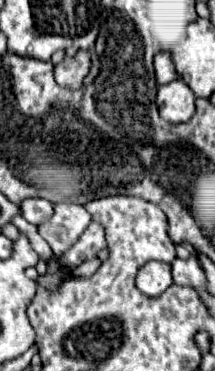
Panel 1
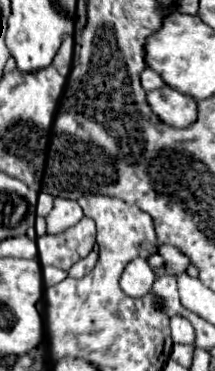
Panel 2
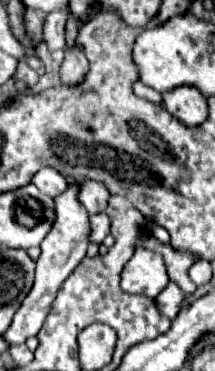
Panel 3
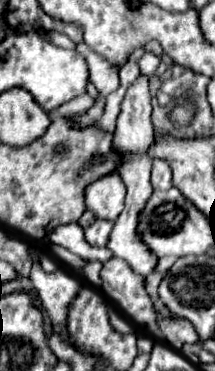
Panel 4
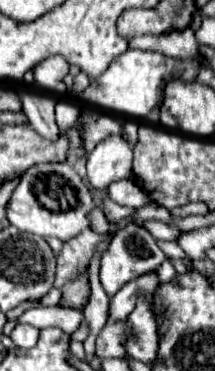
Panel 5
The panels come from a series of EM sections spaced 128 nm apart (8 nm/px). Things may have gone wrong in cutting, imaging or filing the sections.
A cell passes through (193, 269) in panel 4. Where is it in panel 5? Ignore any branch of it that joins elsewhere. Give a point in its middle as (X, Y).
(21, 266)

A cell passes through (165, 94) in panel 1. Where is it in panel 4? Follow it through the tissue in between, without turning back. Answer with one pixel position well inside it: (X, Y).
(15, 118)

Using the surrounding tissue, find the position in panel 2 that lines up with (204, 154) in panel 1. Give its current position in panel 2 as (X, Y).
(196, 156)

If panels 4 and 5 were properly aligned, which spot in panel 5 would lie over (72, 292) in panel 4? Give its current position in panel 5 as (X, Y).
(154, 298)

